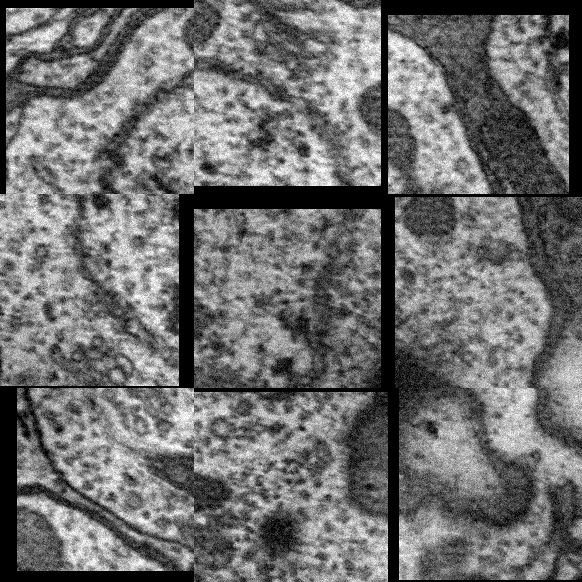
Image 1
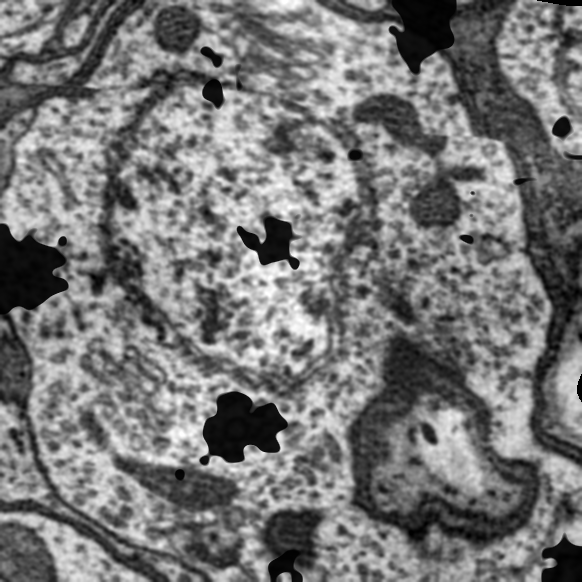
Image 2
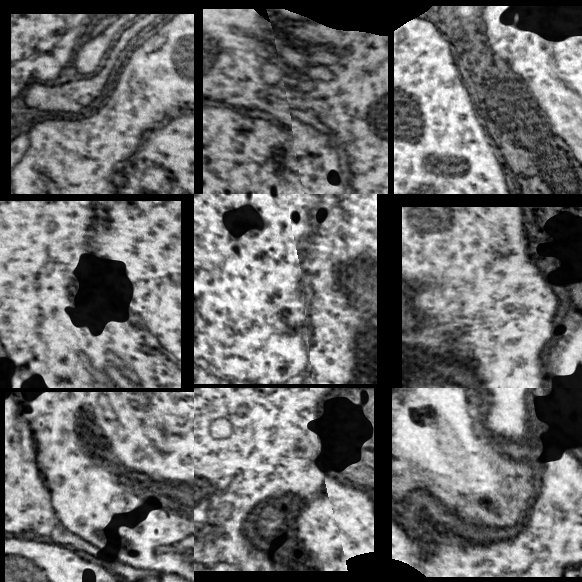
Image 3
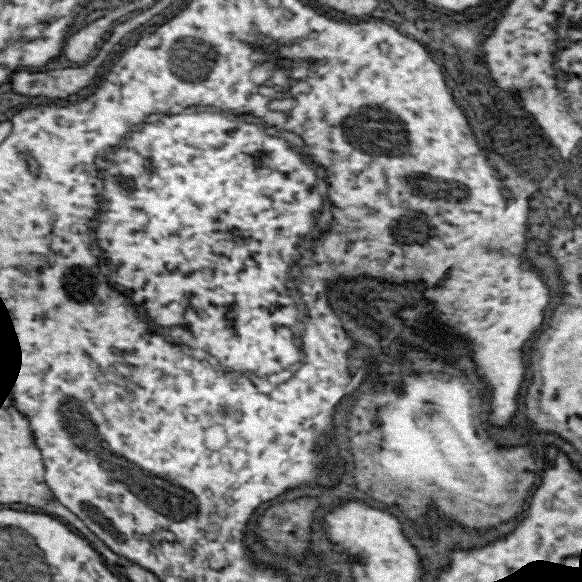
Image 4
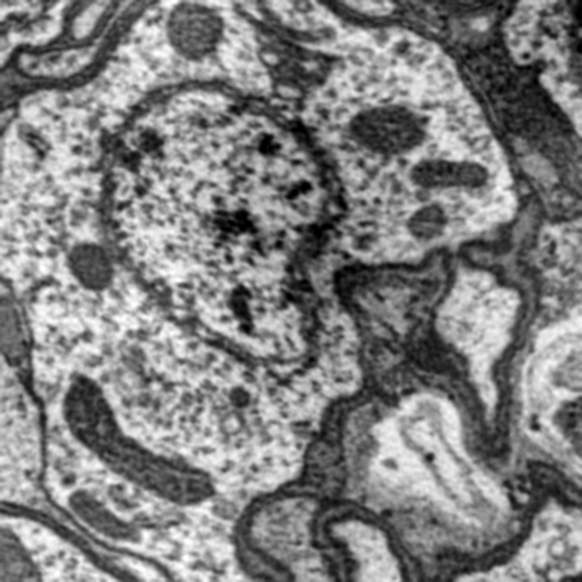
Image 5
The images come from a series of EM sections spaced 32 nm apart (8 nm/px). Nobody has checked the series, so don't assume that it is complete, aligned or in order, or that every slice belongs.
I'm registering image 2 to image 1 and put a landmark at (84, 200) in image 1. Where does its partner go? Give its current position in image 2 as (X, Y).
(110, 199)

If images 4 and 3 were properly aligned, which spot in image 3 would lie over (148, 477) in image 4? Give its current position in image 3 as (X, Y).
(170, 485)

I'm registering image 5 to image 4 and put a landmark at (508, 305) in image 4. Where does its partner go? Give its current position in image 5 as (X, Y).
(490, 320)

